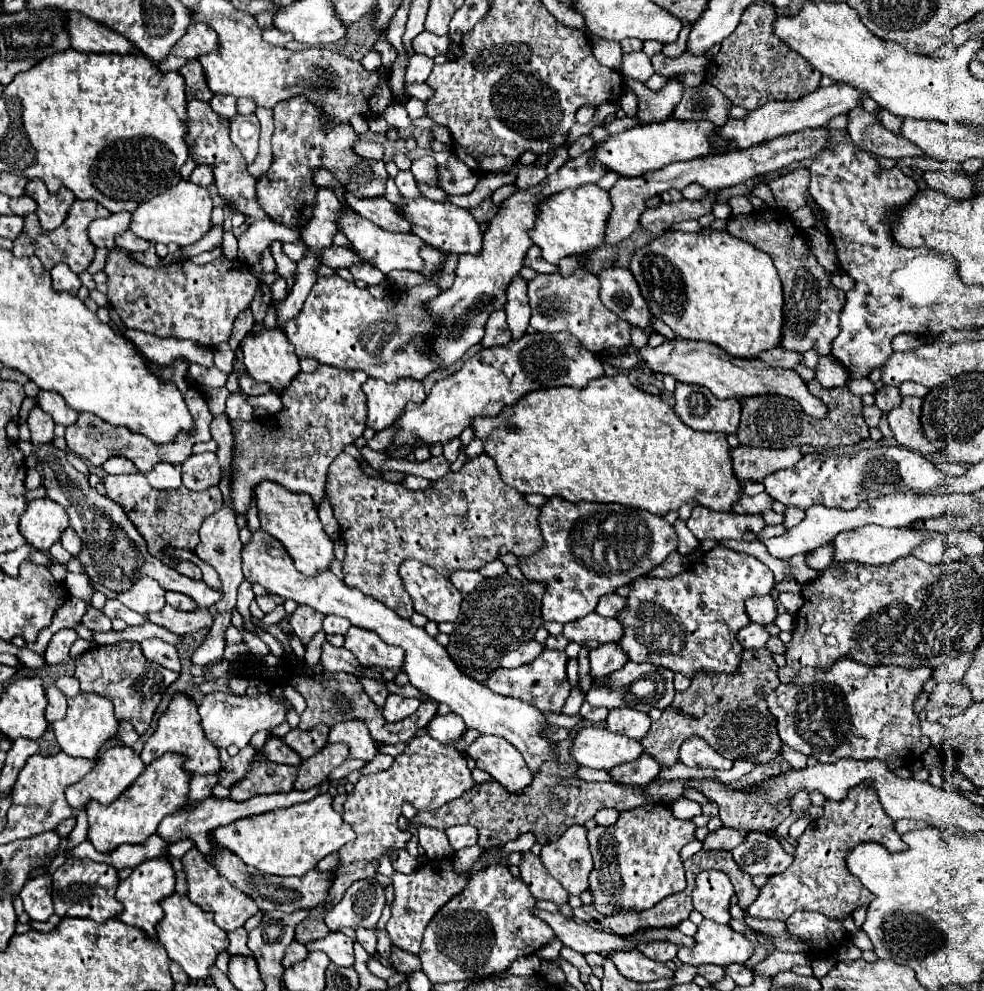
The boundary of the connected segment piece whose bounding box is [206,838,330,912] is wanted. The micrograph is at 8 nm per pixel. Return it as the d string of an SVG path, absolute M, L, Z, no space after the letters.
M210 838L210 844L212 844L212 854L206 856L206 860L220 872L224 874L224 878L230 880L230 884L252 896L256 906L264 912L272 912L272 910L282 910L282 912L294 912L298 908L312 908L316 904L320 904L326 894L328 894L328 888L330 888L330 872L318 872L318 870L310 870L308 874L304 876L272 876L272 874L262 874L258 870L254 870L252 866L246 866L232 850L226 850L224 846L218 846L212 838Z

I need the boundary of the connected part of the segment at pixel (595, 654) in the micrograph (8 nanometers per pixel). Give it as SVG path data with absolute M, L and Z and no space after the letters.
M618 644L598 646L596 650L590 650L588 658L590 658L590 676L592 678L600 678L614 670L620 670L628 660Z

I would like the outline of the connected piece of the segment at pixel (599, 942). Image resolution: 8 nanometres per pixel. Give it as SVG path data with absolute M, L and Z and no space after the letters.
M538 908L538 910L534 910L534 914L540 916L544 922L550 924L550 928L552 928L554 934L556 934L556 938L558 938L564 946L568 946L568 948L572 948L572 950L576 950L576 952L580 952L580 954L610 952L610 950L630 950L630 948L638 948L638 944L658 942L658 940L676 942L676 946L694 946L694 938L684 936L678 928L654 928L654 930L640 930L638 934L632 934L632 936L614 936L614 934L606 934L606 932L602 932L602 930L594 930L594 928L590 928L590 926L580 926L580 924L576 924L574 920L564 918L560 912L550 914L550 912L544 912L544 910Z

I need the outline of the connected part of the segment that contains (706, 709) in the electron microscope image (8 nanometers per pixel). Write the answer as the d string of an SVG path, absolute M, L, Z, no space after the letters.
M766 648L744 650L742 664L736 674L696 674L686 692L678 692L674 702L662 712L658 722L652 722L642 740L644 752L654 756L662 766L678 762L678 750L686 738L700 736L724 758L748 760L764 764L774 760L782 750L774 716L766 706L766 694L780 686L778 666L772 652Z

